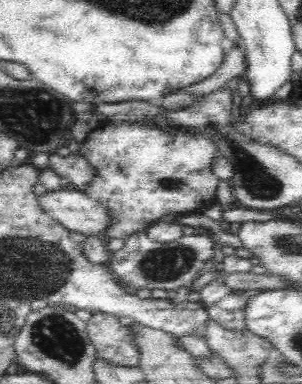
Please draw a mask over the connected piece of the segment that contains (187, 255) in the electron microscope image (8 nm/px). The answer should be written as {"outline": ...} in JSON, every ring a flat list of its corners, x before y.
{"outline":[[142,231,125,240,122,249,114,251,106,267,121,285,132,284,134,288,160,288,166,292,178,288,191,288,200,276,200,270,211,264,214,250,219,246,217,239,211,234,182,235,178,240,159,243]]}

